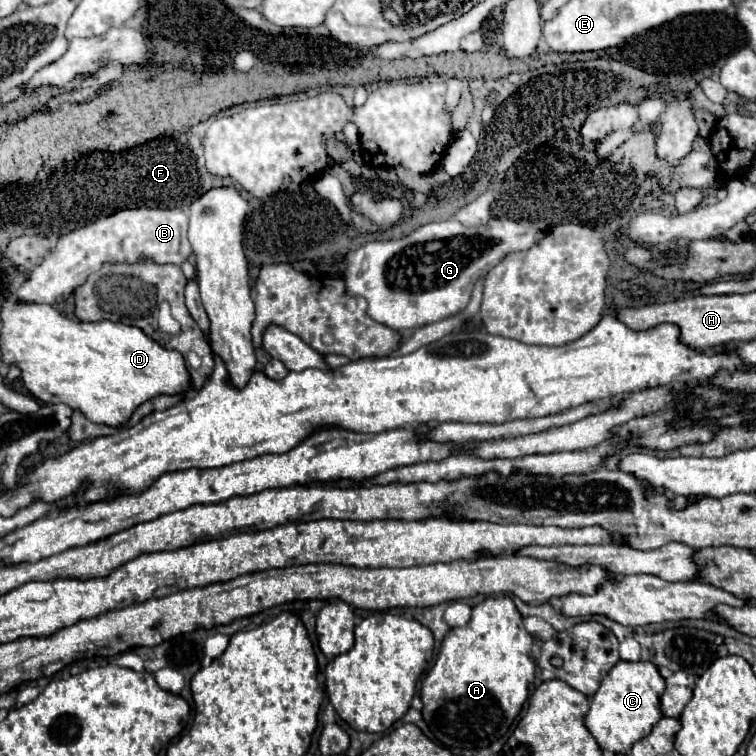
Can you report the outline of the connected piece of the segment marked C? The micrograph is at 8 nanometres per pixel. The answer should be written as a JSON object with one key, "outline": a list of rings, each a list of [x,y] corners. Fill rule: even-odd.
{"outline":[[[618,662],[590,698],[590,710],[586,714],[586,728],[598,746],[614,754],[626,754],[634,742],[648,736],[652,726],[662,718],[660,694],[664,686],[666,682],[652,662]]]}

